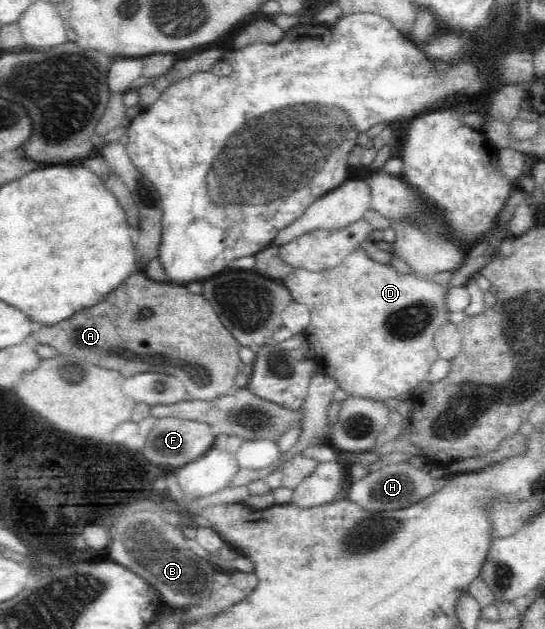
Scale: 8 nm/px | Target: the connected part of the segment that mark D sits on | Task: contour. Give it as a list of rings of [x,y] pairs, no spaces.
[[[509,223],[495,230],[490,239],[492,245],[480,258],[472,258],[459,266],[446,284],[439,284],[427,278],[417,278],[413,274],[404,274],[371,259],[363,248],[352,251],[338,266],[323,272],[293,268],[293,271],[281,282],[291,292],[295,302],[310,309],[310,323],[303,333],[315,352],[314,361],[329,377],[332,377],[349,396],[357,396],[377,401],[389,400],[410,392],[419,383],[427,379],[431,365],[439,358],[434,346],[436,331],[449,322],[450,311],[446,307],[446,293],[449,287],[459,287],[473,277],[473,273],[496,254],[497,243],[509,237]]]

